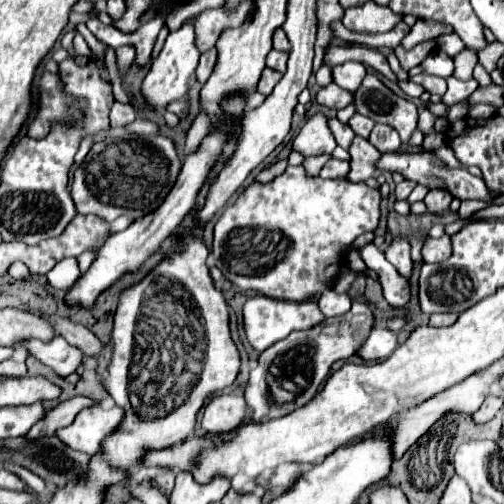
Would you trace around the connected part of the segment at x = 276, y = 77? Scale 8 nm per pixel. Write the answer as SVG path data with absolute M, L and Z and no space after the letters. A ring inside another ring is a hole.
M265 68L265 70L263 70L263 76L261 76L261 82L259 82L259 88L257 88L257 90L259 90L263 96L269 96L269 92L273 90L273 86L275 86L279 80L281 80L281 74L279 74L279 72Z

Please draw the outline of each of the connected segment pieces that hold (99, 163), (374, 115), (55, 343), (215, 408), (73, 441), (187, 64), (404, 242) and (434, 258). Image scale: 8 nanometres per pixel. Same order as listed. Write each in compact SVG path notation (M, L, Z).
M115 134L89 150L83 164L75 170L71 196L79 214L95 214L105 222L113 222L119 216L139 218L161 206L179 170L181 158L169 138L159 134L149 138Z
M367 74L357 92L353 92L353 106L359 114L393 126L401 142L407 142L417 128L415 104L395 96L375 74Z
M61 336L51 338L49 342L37 340L37 338L27 338L27 340L19 340L15 346L25 348L29 356L43 362L45 366L49 366L63 378L73 374L77 370L77 366L81 364L81 350L77 350L75 346L65 342L65 338L61 338Z
M217 394L209 400L209 404L205 404L203 410L201 428L211 434L233 430L239 426L245 414L249 414L249 410L245 410L243 398L235 394Z
M108 396L98 404L81 410L71 426L57 432L57 438L61 438L61 442L71 450L93 456L99 450L101 440L113 434L121 418L123 410Z
M185 22L179 30L171 32L165 40L165 46L161 50L161 54L157 56L157 60L153 60L143 84L141 84L141 96L145 100L145 106L149 110L163 110L165 106L169 106L175 100L181 100L187 94L187 82L191 78L191 74L197 68L199 62L199 50L197 46L193 46L193 24Z
M397 236L389 242L387 250L385 250L385 258L399 270L401 276L411 278L411 270L413 270L413 260L411 260L411 244L407 238Z
M441 236L437 240L435 238L425 240L421 254L423 254L423 262L443 262L451 254L449 236Z

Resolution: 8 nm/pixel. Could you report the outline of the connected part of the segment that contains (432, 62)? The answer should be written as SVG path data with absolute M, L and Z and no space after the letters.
M435 50L427 56L425 64L421 64L425 72L441 76L441 78L449 78L453 74L453 58L447 56L443 50Z

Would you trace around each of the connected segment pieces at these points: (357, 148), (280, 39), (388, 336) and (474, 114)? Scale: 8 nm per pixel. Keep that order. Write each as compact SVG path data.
M355 136L351 146L349 146L349 172L347 172L347 180L349 182L365 182L367 178L373 176L373 162L377 160L377 154L381 154L377 148L371 146L369 140Z
M279 28L273 36L273 48L279 50L279 52L291 52L291 46L289 46L289 40L285 38L285 32L283 28Z
M373 328L371 334L367 336L367 340L361 344L361 348L357 350L357 354L365 360L385 360L389 354L393 354L393 350L397 348L397 336L387 330L387 328Z
M473 104L469 108L469 118L489 118L493 112L497 112L497 110L489 104Z

